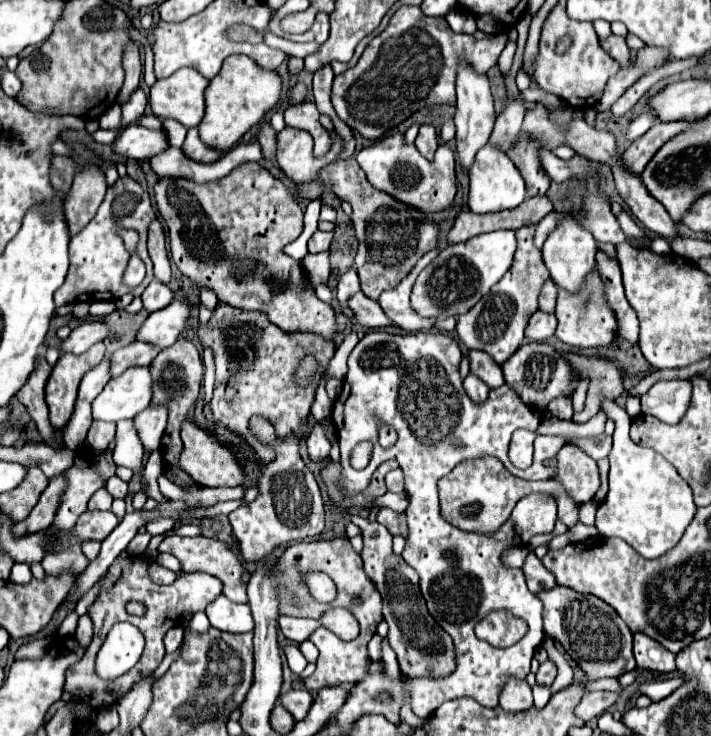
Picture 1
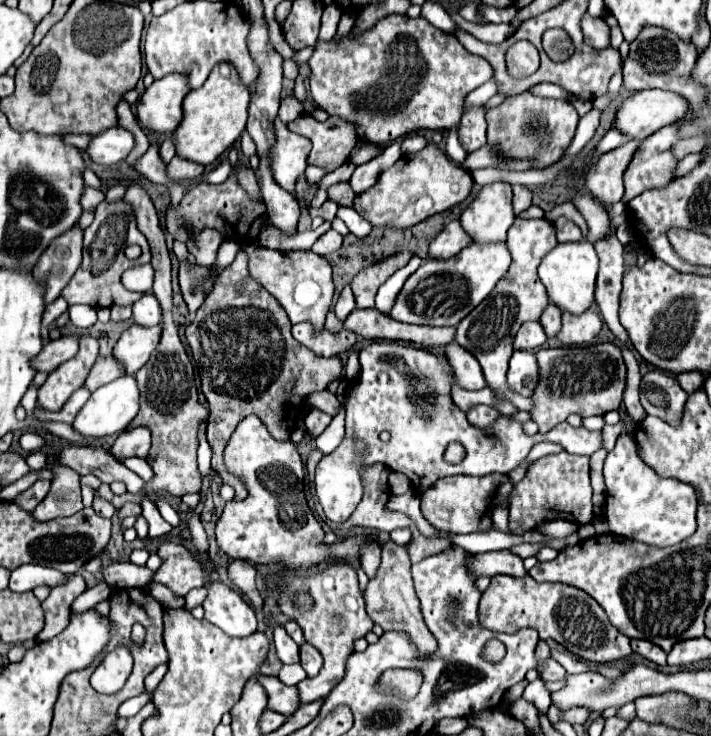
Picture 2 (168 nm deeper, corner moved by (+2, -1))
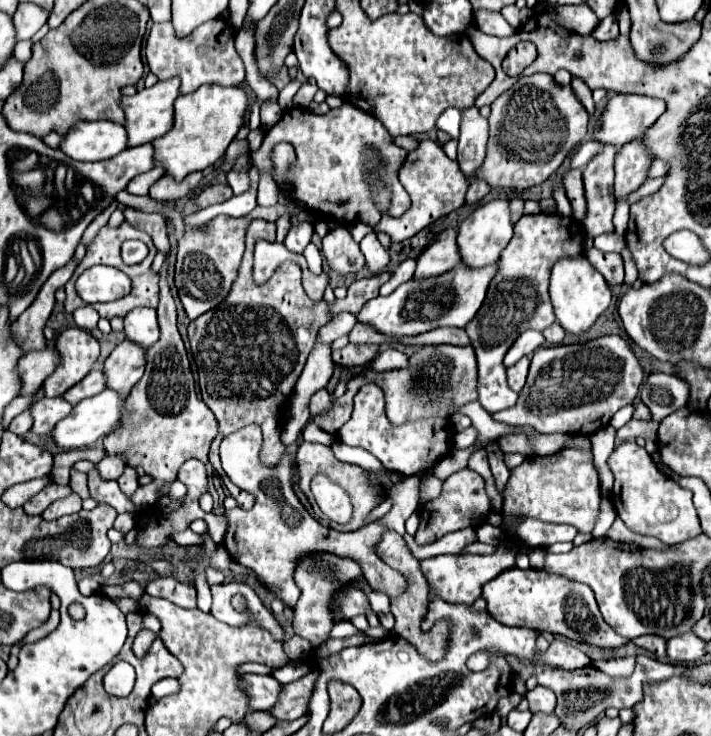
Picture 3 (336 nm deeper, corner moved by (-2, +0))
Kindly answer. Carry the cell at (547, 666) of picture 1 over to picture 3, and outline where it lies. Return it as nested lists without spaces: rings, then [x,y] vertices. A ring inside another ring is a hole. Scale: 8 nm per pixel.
[[[535,687],[533,691],[527,691],[525,697],[531,713],[553,713],[555,709],[555,695],[547,687]]]

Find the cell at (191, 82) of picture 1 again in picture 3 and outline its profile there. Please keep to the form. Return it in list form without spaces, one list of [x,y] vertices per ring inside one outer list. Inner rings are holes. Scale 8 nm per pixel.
[[[179,79],[157,81],[153,87],[145,87],[135,95],[121,95],[121,107],[125,113],[127,147],[137,147],[163,137],[173,127],[173,101],[179,97]]]

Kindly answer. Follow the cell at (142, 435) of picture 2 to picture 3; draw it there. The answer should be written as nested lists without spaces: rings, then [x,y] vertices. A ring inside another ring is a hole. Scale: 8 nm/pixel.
[[[107,455],[97,463],[97,471],[99,475],[103,475],[103,479],[119,479],[123,469],[125,469],[125,463],[117,455]]]

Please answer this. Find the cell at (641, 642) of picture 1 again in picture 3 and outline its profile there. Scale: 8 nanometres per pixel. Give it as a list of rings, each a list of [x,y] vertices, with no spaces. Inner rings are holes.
[[[641,635],[639,639],[633,641],[637,647],[653,653],[657,659],[665,659],[665,639],[659,635]]]

